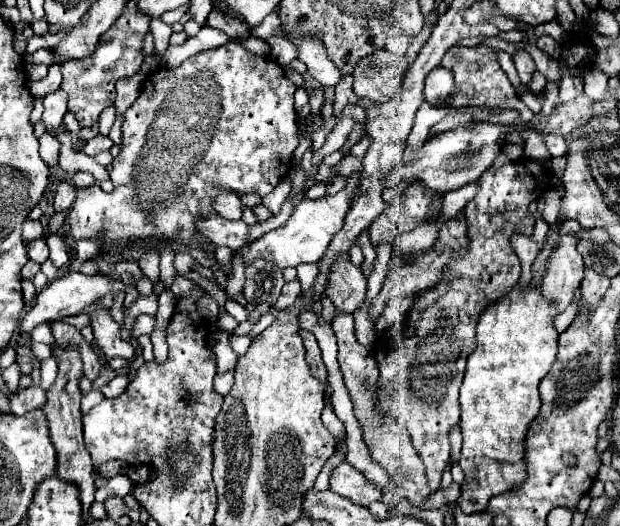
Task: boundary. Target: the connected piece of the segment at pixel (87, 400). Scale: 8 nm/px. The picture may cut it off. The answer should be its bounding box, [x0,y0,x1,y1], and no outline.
[81,390,105,416]

